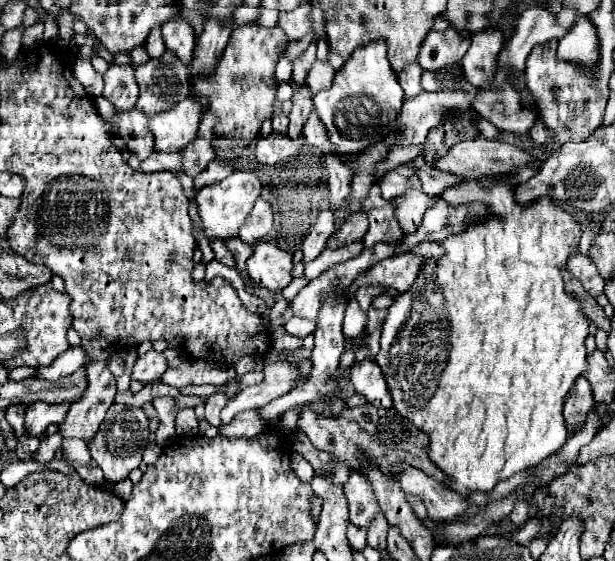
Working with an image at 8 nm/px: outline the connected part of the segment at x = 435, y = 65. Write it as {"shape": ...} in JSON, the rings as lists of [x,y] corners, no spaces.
{"shape":[[[448,28],[444,32],[432,30],[420,48],[418,64],[424,70],[438,70],[448,64],[460,62],[468,48],[470,36],[462,36],[456,28]]]}

